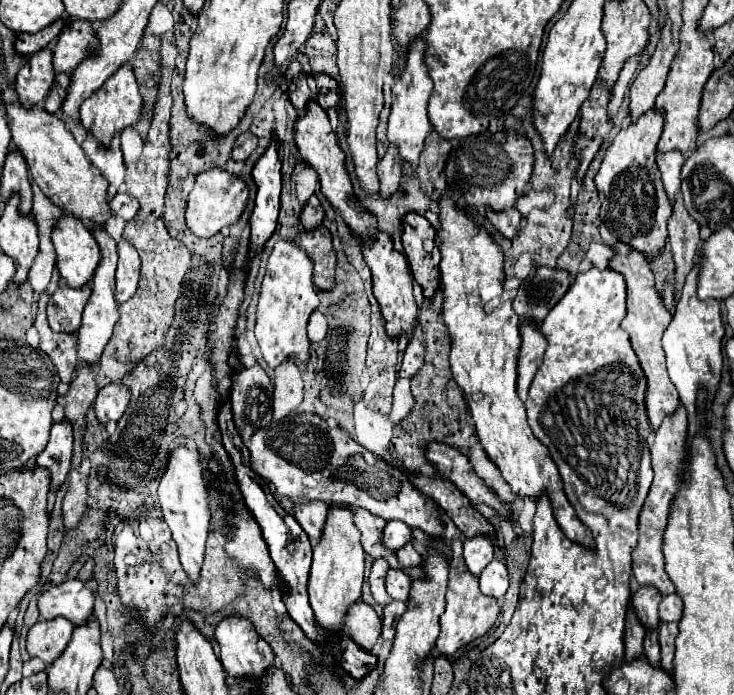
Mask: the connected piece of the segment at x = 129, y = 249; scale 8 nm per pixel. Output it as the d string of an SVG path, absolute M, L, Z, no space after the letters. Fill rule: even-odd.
M121 238L117 242L117 256L119 256L119 260L117 260L117 290L115 290L115 298L117 298L119 304L123 304L137 290L139 254L125 238Z

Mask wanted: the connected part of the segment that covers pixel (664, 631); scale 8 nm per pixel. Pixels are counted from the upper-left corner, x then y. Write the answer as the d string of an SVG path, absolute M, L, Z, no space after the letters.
M677 622L659 624L659 646L661 646L661 668L673 674L673 656L675 656L675 638L679 634Z

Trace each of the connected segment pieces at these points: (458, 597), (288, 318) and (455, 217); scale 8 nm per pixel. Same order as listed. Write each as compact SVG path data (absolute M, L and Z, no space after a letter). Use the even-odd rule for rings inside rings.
M459 538L451 540L451 550L453 550L453 558L451 558L451 574L449 574L449 582L447 582L447 606L441 616L441 634L435 642L435 648L439 650L439 654L445 654L445 656L455 654L461 646L467 646L475 638L483 636L495 624L495 620L499 616L497 600L483 596L479 590L479 580L471 572L467 572L467 566L461 556Z
M279 240L271 252L271 260L267 264L267 274L261 284L259 304L257 304L257 326L255 336L261 346L263 360L269 368L279 366L283 360L309 360L309 338L307 338L307 320L309 314L319 306L317 290L311 280L313 262L309 256L297 248L293 242Z
M449 196L441 198L439 206L441 232L437 234L437 246L443 256L439 270L445 292L443 320L451 334L451 372L455 382L469 396L467 404L475 420L479 442L489 460L499 468L501 476L511 486L513 494L519 498L529 496L533 500L537 500L541 494L547 494L563 534L569 540L595 550L593 536L581 524L575 508L563 492L563 482L555 462L549 458L549 450L533 436L527 424L523 402L527 400L529 384L543 360L547 340L533 322L527 322L519 328L519 318L511 308L511 300L501 298L505 292L501 284L505 278L503 254L493 238L481 230L465 212L457 210ZM471 394L481 394L481 398L473 400Z

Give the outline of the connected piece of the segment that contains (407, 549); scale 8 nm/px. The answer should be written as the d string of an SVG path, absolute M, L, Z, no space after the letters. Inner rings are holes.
M407 544L407 546L399 548L397 556L399 556L401 566L419 566L421 564L421 556L415 552L413 544Z

